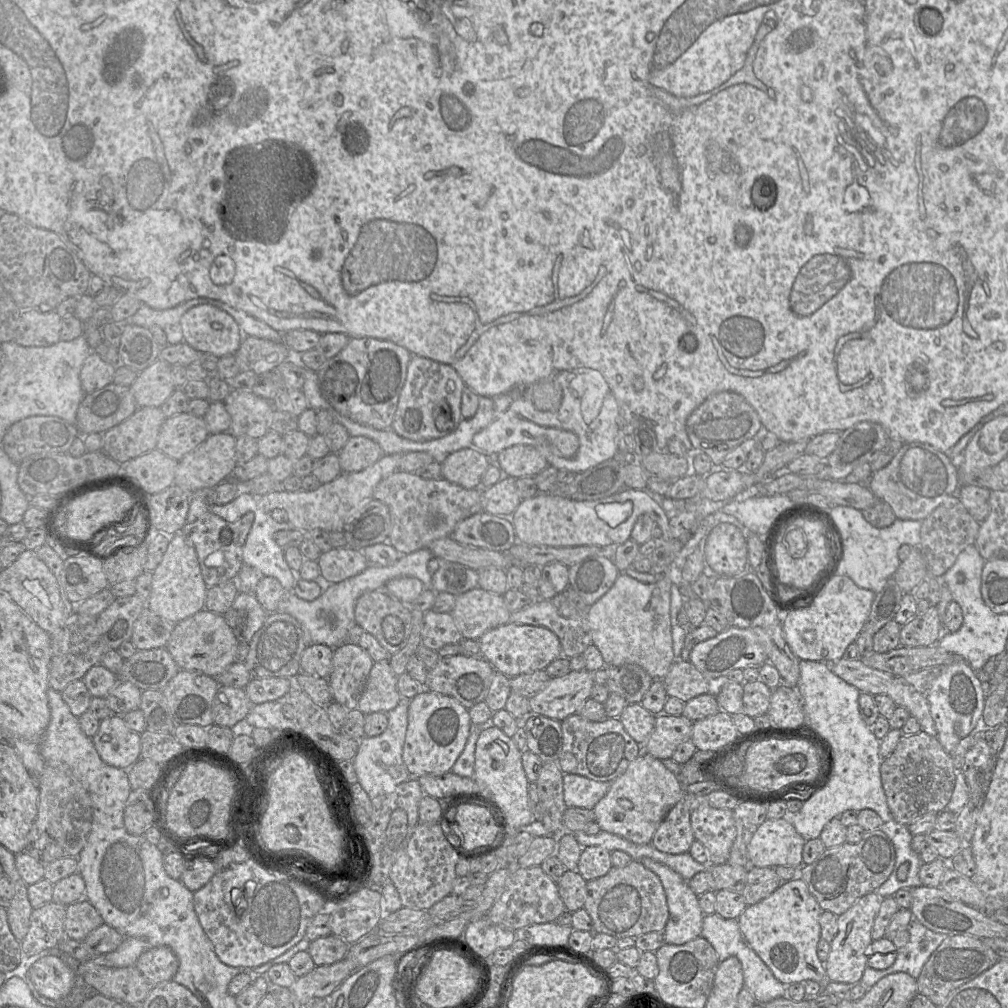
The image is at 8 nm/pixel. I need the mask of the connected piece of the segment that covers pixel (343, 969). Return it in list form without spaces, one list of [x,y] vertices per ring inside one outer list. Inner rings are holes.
[[[346,959],[323,966],[315,966],[312,971],[298,977],[290,987],[298,1006],[303,1006],[313,998],[328,998],[346,978],[361,969]]]

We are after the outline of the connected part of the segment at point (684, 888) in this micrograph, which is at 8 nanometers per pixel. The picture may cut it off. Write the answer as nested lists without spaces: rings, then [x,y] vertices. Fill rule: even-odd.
[[[642,858],[640,862],[659,877],[666,894],[669,918],[663,930],[664,942],[683,945],[701,936],[704,914],[687,881],[651,858]]]

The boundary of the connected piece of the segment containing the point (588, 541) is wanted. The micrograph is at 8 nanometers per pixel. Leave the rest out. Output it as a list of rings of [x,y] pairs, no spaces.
[[[624,488],[611,496],[592,501],[576,501],[549,492],[521,500],[513,512],[516,539],[529,545],[573,547],[620,545],[631,538],[637,518],[649,514],[662,529],[662,538],[672,540],[669,518],[649,491]]]

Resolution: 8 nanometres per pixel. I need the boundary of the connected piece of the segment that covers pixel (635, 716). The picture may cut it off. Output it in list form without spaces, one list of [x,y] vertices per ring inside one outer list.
[[[640,703],[629,704],[618,718],[626,732],[640,745],[649,739],[655,725],[656,715],[646,710]]]

